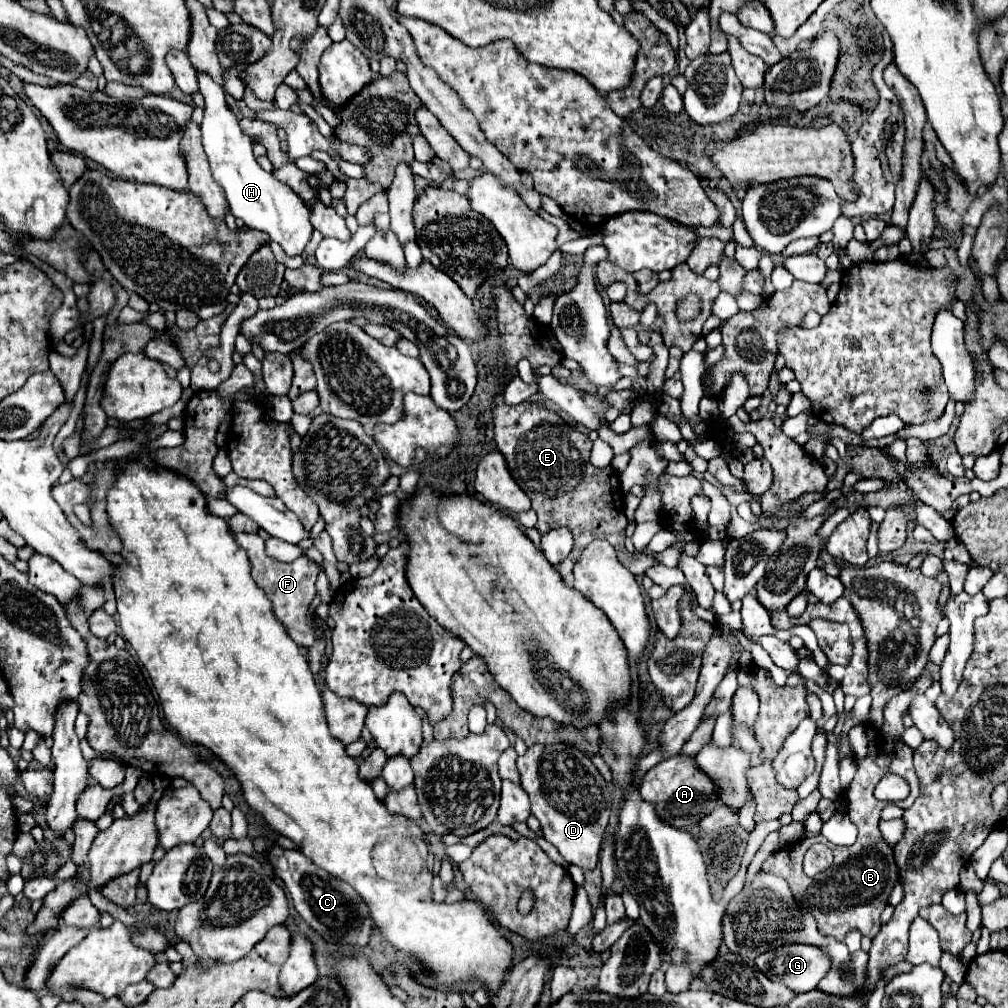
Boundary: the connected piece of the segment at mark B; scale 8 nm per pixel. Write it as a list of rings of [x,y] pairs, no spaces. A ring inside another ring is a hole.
[[[855,725],[849,731],[849,741],[853,745],[855,761],[857,761],[859,771],[857,771],[851,787],[845,791],[845,797],[847,797],[847,815],[849,815],[849,819],[853,819],[855,825],[859,825],[857,843],[851,845],[851,847],[837,847],[821,835],[807,837],[807,839],[803,839],[803,841],[799,841],[791,847],[785,847],[779,853],[771,855],[763,865],[765,871],[783,877],[791,885],[791,891],[795,891],[795,897],[799,901],[805,901],[805,907],[813,905],[813,915],[817,917],[819,931],[823,931],[825,935],[831,935],[839,941],[843,941],[845,935],[853,929],[861,931],[861,935],[867,935],[871,939],[879,933],[881,911],[883,911],[883,907],[885,907],[885,903],[891,895],[891,889],[893,889],[895,881],[899,879],[897,865],[895,865],[895,859],[893,859],[893,849],[883,841],[881,831],[879,831],[881,809],[887,805],[887,801],[875,799],[873,791],[875,791],[877,783],[883,779],[885,773],[895,773],[895,775],[907,779],[907,783],[911,787],[911,793],[909,793],[907,799],[896,802],[896,805],[904,810],[911,807],[913,801],[919,795],[919,781],[917,781],[917,775],[915,775],[915,769],[913,769],[913,749],[903,745],[901,751],[897,751],[895,759],[891,761],[889,769],[879,769],[875,765],[875,757],[879,755],[877,739],[881,739],[879,731],[875,731],[869,725]],[[813,843],[827,845],[835,853],[835,859],[837,859],[837,863],[829,871],[825,871],[823,875],[817,875],[815,879],[807,877],[803,873],[803,865],[801,865],[805,851]]]

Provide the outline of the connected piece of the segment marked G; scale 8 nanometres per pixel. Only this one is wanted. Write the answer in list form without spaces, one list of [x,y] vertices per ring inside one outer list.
[[[781,945],[755,959],[755,965],[771,981],[781,981],[797,993],[817,987],[819,979],[831,967],[831,959],[811,945]]]

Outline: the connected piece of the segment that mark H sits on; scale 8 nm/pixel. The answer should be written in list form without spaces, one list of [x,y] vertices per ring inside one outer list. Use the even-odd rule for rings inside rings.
[[[199,75],[199,85],[201,95],[205,97],[205,117],[201,123],[203,147],[211,165],[213,179],[223,187],[233,215],[241,219],[245,227],[265,231],[271,241],[279,243],[289,257],[301,255],[313,233],[313,227],[307,219],[307,207],[287,185],[279,183],[269,171],[263,171],[261,165],[255,161],[251,139],[243,135],[239,119],[227,107],[223,89],[215,87],[215,83],[207,79],[207,75]]]

